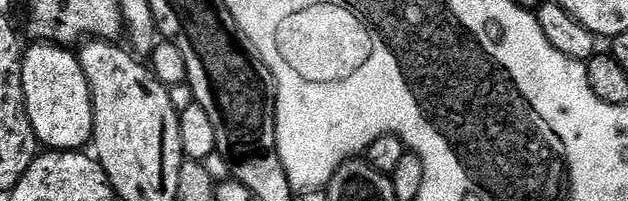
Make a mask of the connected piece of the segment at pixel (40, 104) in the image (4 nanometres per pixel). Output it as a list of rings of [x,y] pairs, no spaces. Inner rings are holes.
[[[51,41],[33,42],[32,48],[24,51],[22,87],[24,104],[37,140],[45,148],[54,151],[80,151],[93,142],[94,117],[92,84],[82,69],[79,58],[72,55],[67,46]]]

